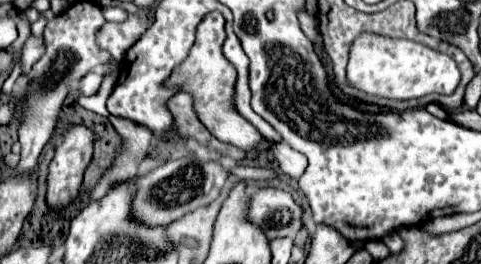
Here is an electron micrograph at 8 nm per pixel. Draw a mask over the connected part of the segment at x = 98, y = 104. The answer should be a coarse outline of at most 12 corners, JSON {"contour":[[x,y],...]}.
{"contour":[[115,72],[105,74],[101,88],[93,96],[81,96],[87,110],[109,116],[105,102],[113,90]]}

